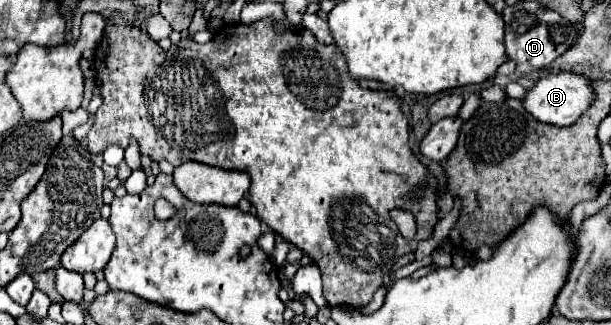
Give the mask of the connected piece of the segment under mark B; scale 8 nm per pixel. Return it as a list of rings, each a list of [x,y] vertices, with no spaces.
[[[561,71],[561,73],[549,73],[543,75],[533,89],[529,89],[529,93],[523,99],[525,109],[535,115],[539,121],[543,123],[551,123],[551,125],[573,125],[595,101],[595,91],[591,87],[591,79],[587,79],[585,75],[579,73],[571,73],[571,71]]]

